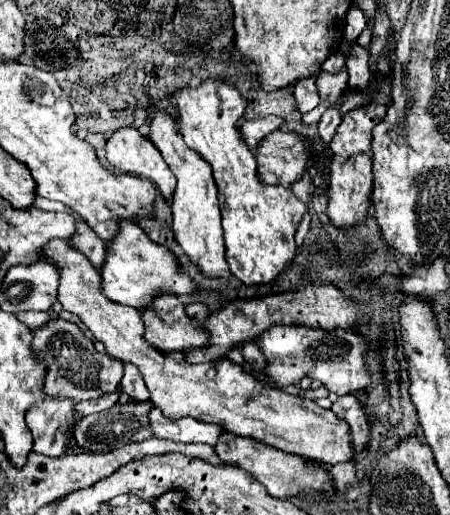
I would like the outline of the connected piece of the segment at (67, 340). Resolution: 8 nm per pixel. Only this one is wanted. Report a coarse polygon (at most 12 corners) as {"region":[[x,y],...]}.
{"region":[[77,324],[33,328],[43,392],[81,402],[119,388],[121,360],[99,354]]}

